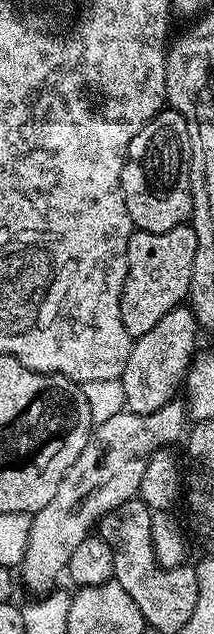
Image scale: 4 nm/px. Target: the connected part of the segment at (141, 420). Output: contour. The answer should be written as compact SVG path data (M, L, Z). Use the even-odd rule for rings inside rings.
M174 400L158 408L158 412L125 412L95 423L91 436L86 440L86 448L82 448L82 456L70 464L66 476L62 476L62 484L58 484L58 492L54 492L46 508L32 515L24 560L18 567L19 577L24 577L30 589L48 592L57 585L56 577L67 571L74 548L90 537L100 519L139 495L142 476L152 455L172 448L179 438L181 441L189 422L185 403Z

